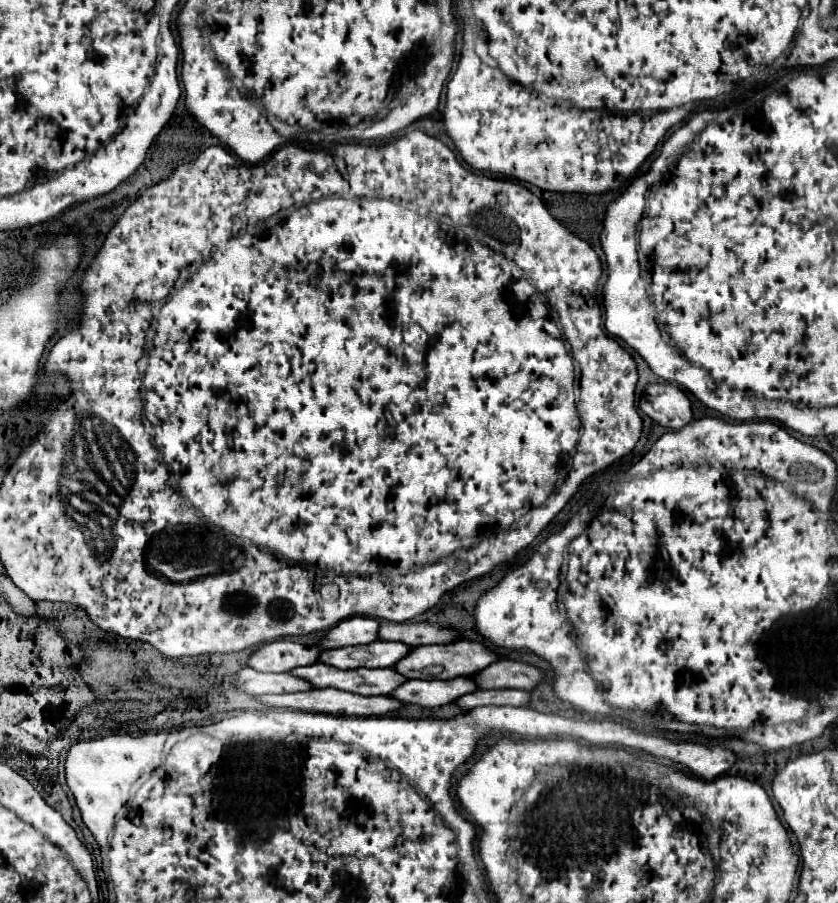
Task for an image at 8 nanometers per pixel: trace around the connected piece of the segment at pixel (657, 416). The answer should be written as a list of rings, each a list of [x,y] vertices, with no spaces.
[[[649,384],[639,406],[649,418],[669,430],[681,430],[693,420],[691,400],[675,384]]]

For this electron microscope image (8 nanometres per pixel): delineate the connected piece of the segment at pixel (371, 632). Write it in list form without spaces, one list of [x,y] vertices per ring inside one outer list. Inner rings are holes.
[[[347,618],[339,622],[323,640],[321,648],[343,648],[343,646],[359,646],[379,640],[379,622],[373,618]]]

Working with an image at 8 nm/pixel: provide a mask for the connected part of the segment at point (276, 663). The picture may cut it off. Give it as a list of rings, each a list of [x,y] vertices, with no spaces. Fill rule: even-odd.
[[[277,640],[259,648],[251,658],[249,666],[259,672],[291,672],[299,666],[311,666],[319,662],[321,648],[303,646],[293,640]]]

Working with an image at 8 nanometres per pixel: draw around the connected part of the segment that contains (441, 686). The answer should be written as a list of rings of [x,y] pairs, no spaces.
[[[457,676],[453,680],[407,680],[391,696],[401,698],[409,704],[419,704],[427,708],[443,706],[455,702],[463,694],[477,692],[479,684],[471,676]]]

